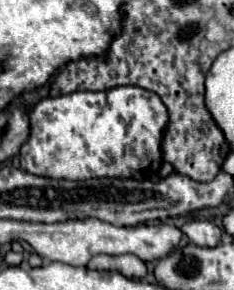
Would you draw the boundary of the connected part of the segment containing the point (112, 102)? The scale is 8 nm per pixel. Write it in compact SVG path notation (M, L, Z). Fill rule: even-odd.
M113 87L107 91L75 91L69 95L45 97L29 113L29 139L21 147L21 169L49 179L93 179L127 177L149 179L163 165L161 141L169 123L169 113L159 95L143 87Z

